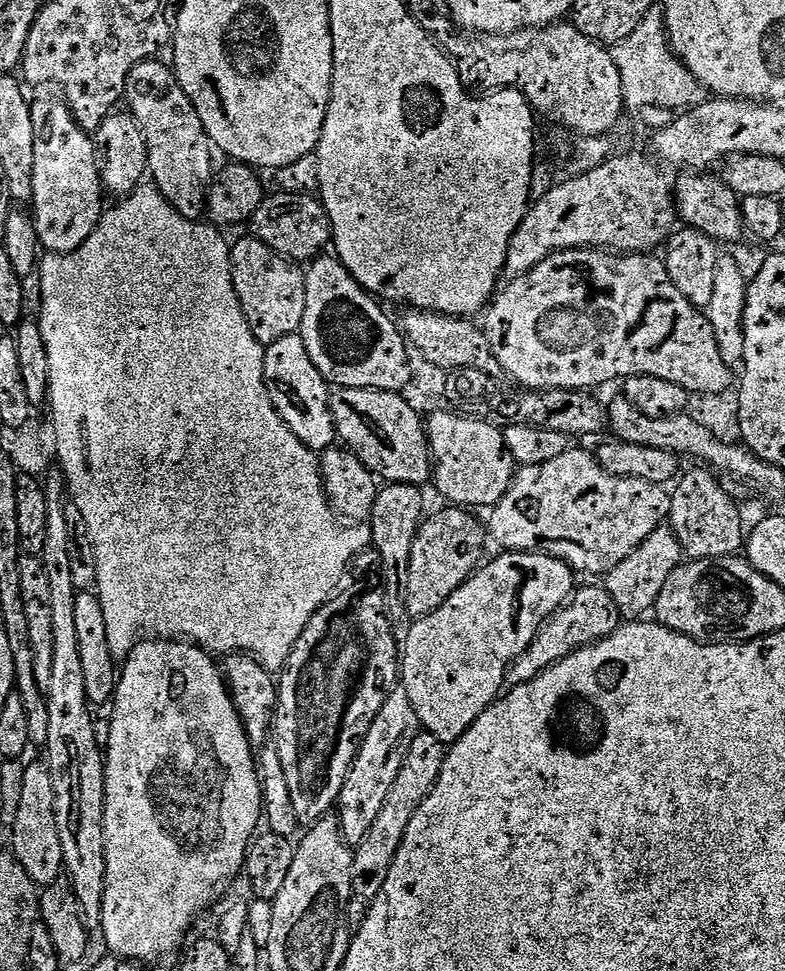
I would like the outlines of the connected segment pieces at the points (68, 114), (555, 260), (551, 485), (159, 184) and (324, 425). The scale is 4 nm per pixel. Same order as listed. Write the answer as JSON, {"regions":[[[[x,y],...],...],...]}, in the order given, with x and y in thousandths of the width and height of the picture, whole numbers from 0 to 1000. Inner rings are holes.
{"regions":[[[[51,99],[39,104],[43,126],[43,196],[38,207],[38,218],[46,229],[52,256],[61,262],[93,260],[120,241],[127,223],[135,217],[132,202],[135,195],[127,183],[127,166],[122,163],[122,145],[103,132],[102,127],[87,111],[80,101]]],[[[722,255],[697,264],[680,278],[648,287],[633,300],[619,324],[614,337],[624,352],[624,360],[629,360],[629,369],[639,373],[639,381],[650,392],[659,391],[668,402],[692,402],[694,400],[720,400],[727,404],[735,402],[759,402],[763,395],[775,395],[778,391],[794,393],[801,387],[827,387],[845,389],[847,393],[859,393],[859,398],[869,398],[879,406],[920,406],[935,395],[935,379],[920,369],[920,360],[915,360],[915,348],[910,348],[910,336],[904,336],[901,324],[885,317],[875,307],[854,290],[854,282],[848,278],[845,267],[836,262],[786,262],[778,257],[762,255]]],[[[734,459],[725,460],[721,468],[715,468],[712,472],[706,472],[701,476],[690,476],[690,480],[675,480],[674,482],[662,482],[652,491],[652,499],[650,505],[645,505],[645,509],[625,524],[627,544],[624,540],[624,552],[633,556],[638,561],[638,565],[648,568],[689,568],[697,573],[711,575],[716,579],[721,579],[730,590],[739,591],[745,589],[749,593],[768,594],[775,589],[782,587],[794,576],[801,575],[804,568],[810,563],[818,562],[827,554],[828,550],[838,546],[841,541],[852,535],[856,525],[856,516],[854,507],[850,502],[834,498],[833,496],[818,496],[818,492],[787,492],[782,488],[777,488],[772,484],[767,484],[767,480],[761,476],[758,469],[753,464],[743,465]]],[[[208,61],[182,62],[166,72],[166,80],[158,90],[158,103],[166,118],[176,126],[181,138],[186,142],[189,156],[189,176],[192,188],[238,227],[254,228],[265,217],[265,195],[270,193],[273,172],[270,173],[270,157],[273,149],[257,130],[257,122],[252,122],[252,113],[247,113],[247,105],[237,101],[237,93],[227,84],[223,73]]],[[[381,344],[354,348],[336,360],[336,392],[348,418],[359,435],[400,467],[414,465],[429,456],[431,450],[423,429],[420,396],[410,389],[405,377],[390,361],[390,352]]]]}

